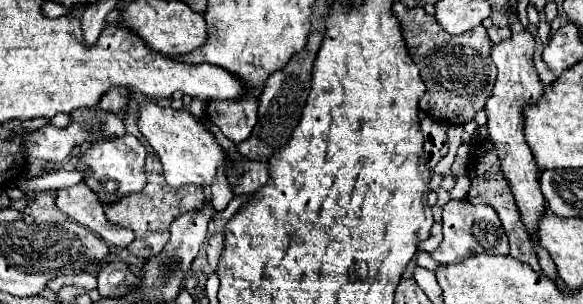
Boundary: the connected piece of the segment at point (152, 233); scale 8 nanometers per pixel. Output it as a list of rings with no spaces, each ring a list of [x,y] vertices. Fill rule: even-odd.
[[[148,154],[146,158],[146,178],[148,184],[144,186],[142,192],[138,194],[128,194],[124,198],[120,198],[118,202],[112,202],[104,208],[106,218],[112,224],[124,226],[134,230],[136,240],[132,242],[132,246],[128,248],[132,254],[140,256],[140,258],[152,258],[156,254],[160,254],[170,238],[170,224],[172,220],[176,220],[178,216],[192,212],[200,206],[204,206],[204,192],[200,186],[182,186],[182,188],[172,188],[166,184],[164,174],[162,174],[162,166],[160,160],[156,158],[156,154]]]

